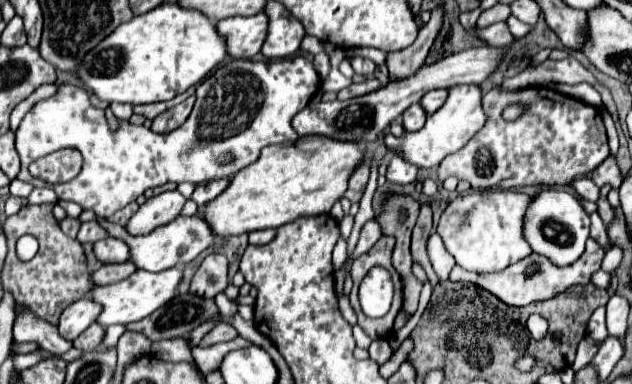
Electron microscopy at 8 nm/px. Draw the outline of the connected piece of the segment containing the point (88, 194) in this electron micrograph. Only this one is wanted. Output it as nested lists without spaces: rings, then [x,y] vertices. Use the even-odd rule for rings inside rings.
[[[294,56],[286,60],[228,60],[228,64],[218,66],[196,90],[196,104],[190,114],[190,118],[172,134],[162,136],[156,134],[144,126],[134,126],[126,120],[120,122],[120,128],[116,132],[110,132],[108,120],[100,108],[94,108],[90,104],[88,92],[82,86],[72,86],[72,84],[62,84],[58,92],[48,98],[38,102],[20,122],[16,130],[16,150],[22,160],[22,170],[18,172],[18,180],[30,182],[32,186],[50,186],[58,192],[60,200],[72,200],[80,204],[86,210],[94,210],[98,216],[108,218],[116,210],[124,208],[126,204],[134,202],[138,196],[142,196],[148,188],[162,186],[166,182],[192,182],[192,184],[202,184],[210,182],[214,178],[232,178],[238,174],[242,168],[250,166],[256,162],[260,150],[270,144],[282,144],[282,142],[296,142],[298,134],[292,128],[292,118],[310,102],[310,98],[318,92],[320,88],[320,76],[314,70],[312,62],[304,56]],[[62,148],[76,148],[84,156],[84,166],[82,172],[66,182],[66,184],[46,184],[42,180],[36,180],[28,172],[28,164],[48,156],[56,150]],[[222,154],[232,154],[234,162],[220,166],[216,160]]]

